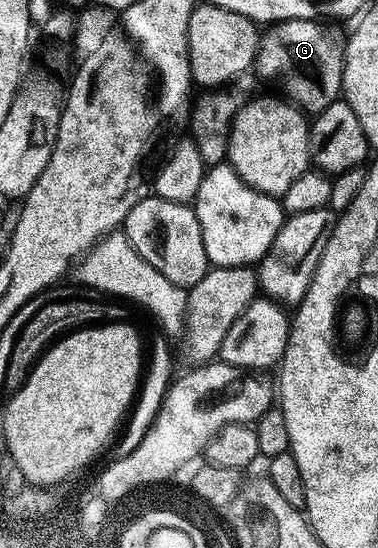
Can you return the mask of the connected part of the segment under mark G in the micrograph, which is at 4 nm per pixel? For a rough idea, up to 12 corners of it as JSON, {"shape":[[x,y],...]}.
{"shape":[[296,18],[264,31],[259,70],[316,116],[338,101],[347,35]]}

